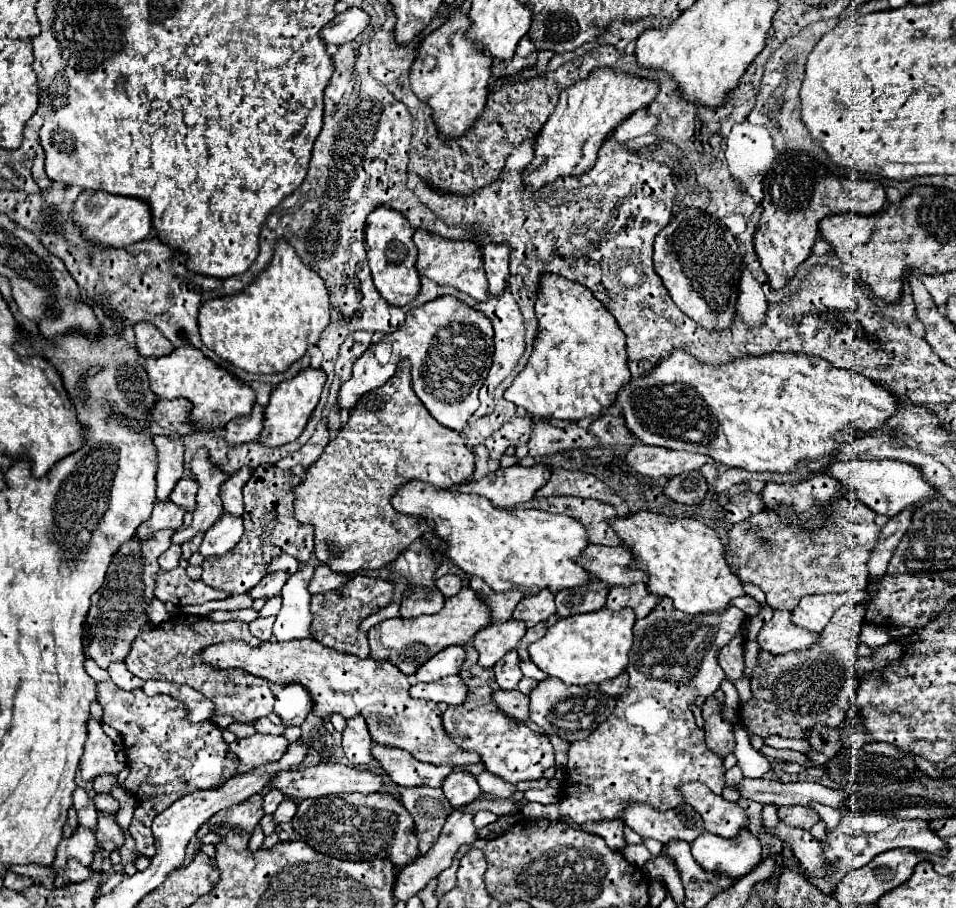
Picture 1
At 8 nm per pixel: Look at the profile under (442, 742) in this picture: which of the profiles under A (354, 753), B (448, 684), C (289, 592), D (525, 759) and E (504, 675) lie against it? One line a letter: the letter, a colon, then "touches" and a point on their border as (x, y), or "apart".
A: touches (365, 723)
B: touches (419, 698)
C: touches (294, 639)
D: touches (455, 742)
E: apart

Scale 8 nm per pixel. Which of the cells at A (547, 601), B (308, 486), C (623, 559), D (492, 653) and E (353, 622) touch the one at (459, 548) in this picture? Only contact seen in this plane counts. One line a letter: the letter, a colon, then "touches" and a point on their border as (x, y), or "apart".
A: touches (540, 591)
B: touches (411, 514)
C: touches (582, 566)
D: apart
E: apart

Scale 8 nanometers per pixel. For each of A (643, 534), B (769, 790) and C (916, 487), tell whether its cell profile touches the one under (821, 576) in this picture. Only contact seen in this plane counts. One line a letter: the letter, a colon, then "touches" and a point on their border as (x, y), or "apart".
A: touches (730, 566)
B: apart
C: touches (862, 504)

